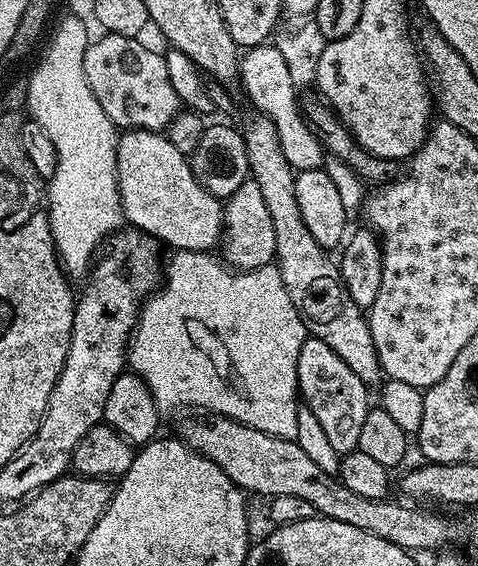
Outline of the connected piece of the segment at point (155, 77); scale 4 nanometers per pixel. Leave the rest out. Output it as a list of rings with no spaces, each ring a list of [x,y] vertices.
[[[103,32],[102,37],[95,36],[90,46],[84,51],[84,79],[88,79],[88,87],[92,87],[92,95],[96,95],[96,103],[104,107],[104,115],[112,119],[119,130],[152,129],[165,130],[166,125],[180,111],[180,102],[176,90],[172,87],[172,79],[168,79],[168,67],[165,56],[161,52],[141,45],[138,37],[125,37],[115,33]]]

